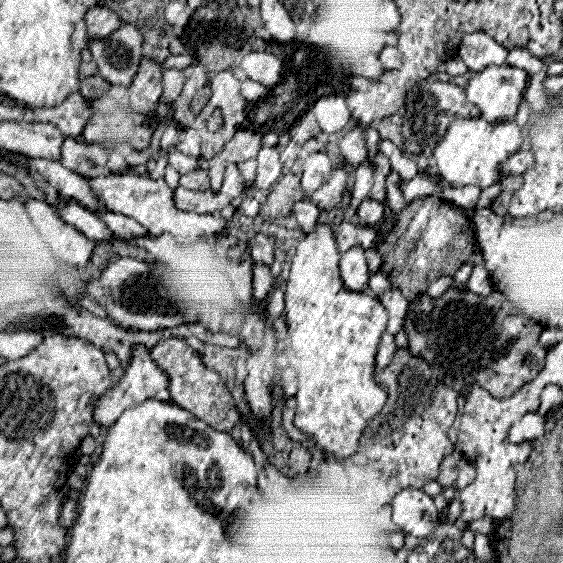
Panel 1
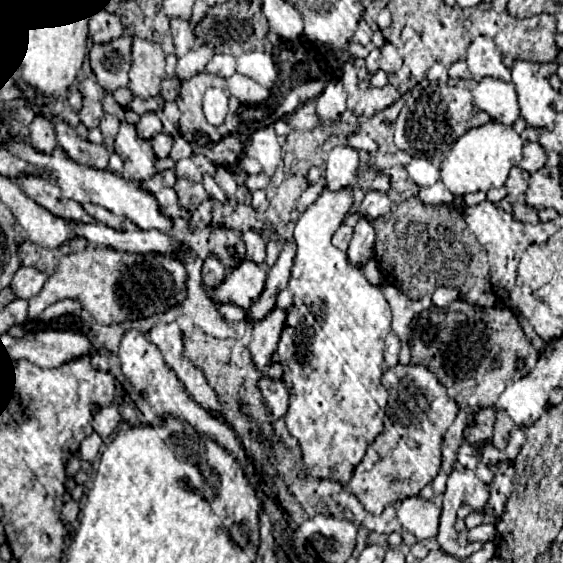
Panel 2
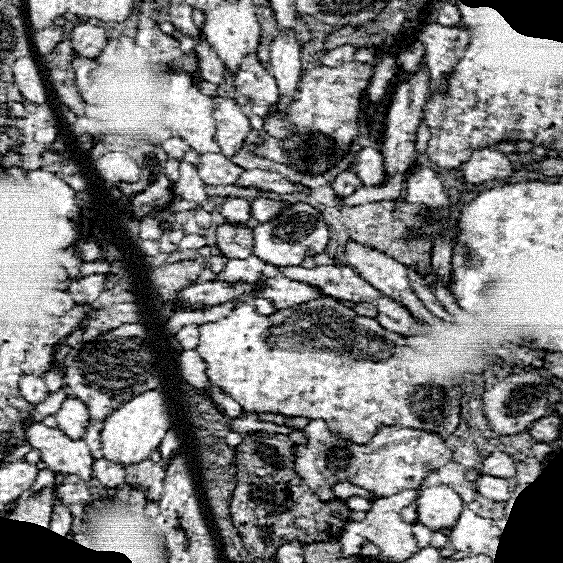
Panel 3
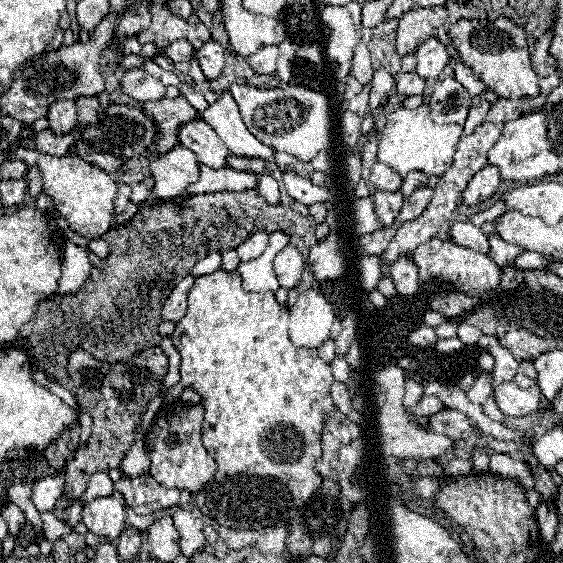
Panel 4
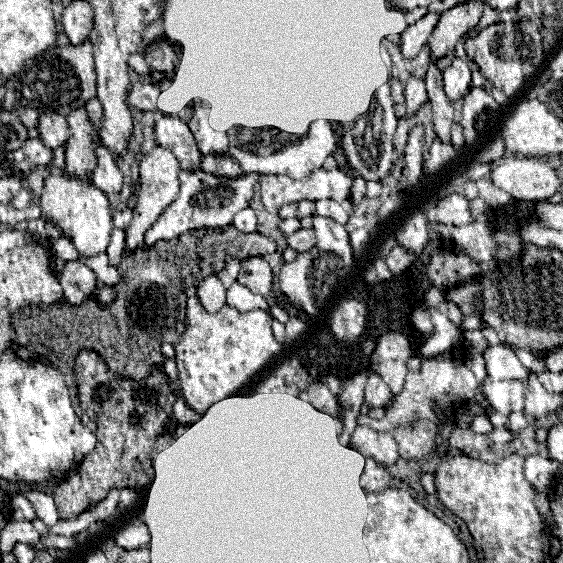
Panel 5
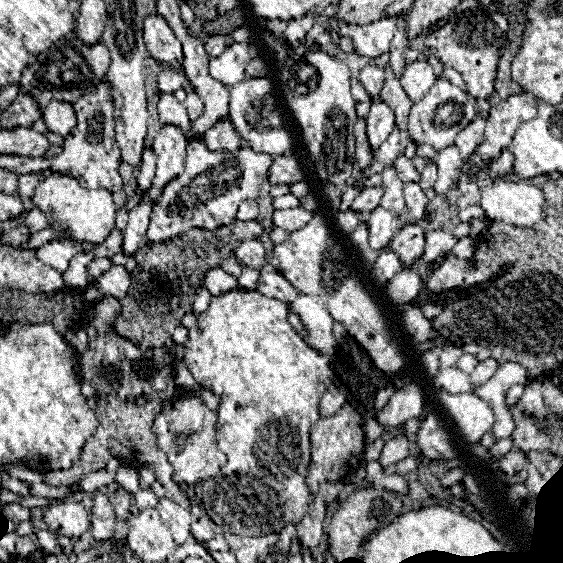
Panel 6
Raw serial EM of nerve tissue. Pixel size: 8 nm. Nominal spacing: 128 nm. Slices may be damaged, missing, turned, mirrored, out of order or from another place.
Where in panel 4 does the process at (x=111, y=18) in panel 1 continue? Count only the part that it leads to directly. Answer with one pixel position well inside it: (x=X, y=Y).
(x=432, y=57)

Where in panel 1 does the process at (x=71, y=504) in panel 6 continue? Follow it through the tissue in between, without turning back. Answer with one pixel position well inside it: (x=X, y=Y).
(x=413, y=513)

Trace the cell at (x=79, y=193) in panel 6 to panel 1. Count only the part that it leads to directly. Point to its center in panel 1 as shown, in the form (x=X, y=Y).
(x=474, y=151)

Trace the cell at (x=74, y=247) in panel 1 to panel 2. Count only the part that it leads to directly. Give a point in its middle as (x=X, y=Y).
(x=39, y=227)

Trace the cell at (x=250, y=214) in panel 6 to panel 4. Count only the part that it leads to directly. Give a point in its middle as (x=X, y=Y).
(x=268, y=189)

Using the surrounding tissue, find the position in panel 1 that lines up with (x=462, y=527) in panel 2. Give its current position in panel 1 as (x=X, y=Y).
(x=462, y=527)

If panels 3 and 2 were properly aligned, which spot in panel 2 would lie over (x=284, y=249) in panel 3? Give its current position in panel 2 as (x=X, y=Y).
(x=237, y=289)

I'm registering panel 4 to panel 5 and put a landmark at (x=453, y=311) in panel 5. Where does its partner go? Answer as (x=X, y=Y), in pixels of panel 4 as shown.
(x=445, y=328)

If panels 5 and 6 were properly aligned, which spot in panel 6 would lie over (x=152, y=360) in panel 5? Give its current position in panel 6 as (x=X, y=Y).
(x=153, y=339)

